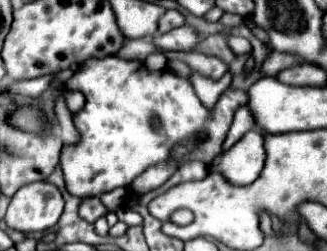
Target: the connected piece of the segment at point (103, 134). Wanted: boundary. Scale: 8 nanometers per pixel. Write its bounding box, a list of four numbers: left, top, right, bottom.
[60,57,248,199]

